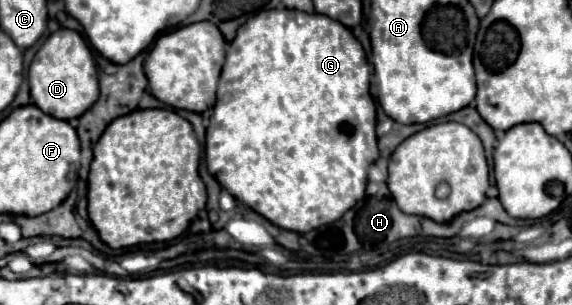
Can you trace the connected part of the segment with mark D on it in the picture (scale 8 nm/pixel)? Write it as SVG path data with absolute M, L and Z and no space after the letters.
M61 28L51 34L29 66L29 88L37 108L59 120L79 118L99 96L97 68L85 40L75 32Z

